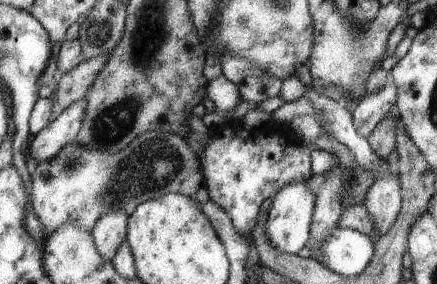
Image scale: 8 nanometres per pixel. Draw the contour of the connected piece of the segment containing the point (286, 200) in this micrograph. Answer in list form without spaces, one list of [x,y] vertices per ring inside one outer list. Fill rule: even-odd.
[[[291,183],[287,187],[283,187],[275,196],[275,200],[272,200],[271,208],[266,213],[266,235],[269,242],[278,248],[279,252],[297,255],[297,252],[310,242],[310,228],[313,226],[316,202],[315,193],[309,191],[306,183]]]

